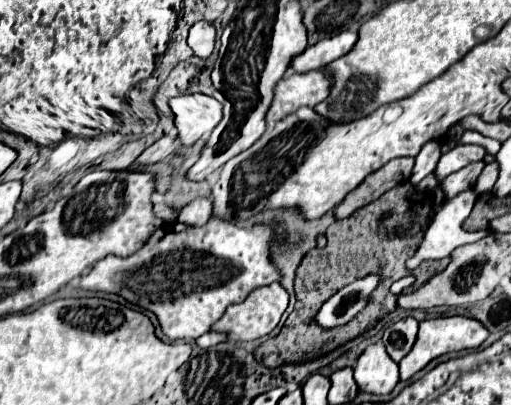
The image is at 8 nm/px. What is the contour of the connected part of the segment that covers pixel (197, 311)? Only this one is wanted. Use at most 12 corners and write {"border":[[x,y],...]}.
{"border":[[271,228],[157,229],[79,279],[195,341],[279,281]]}

